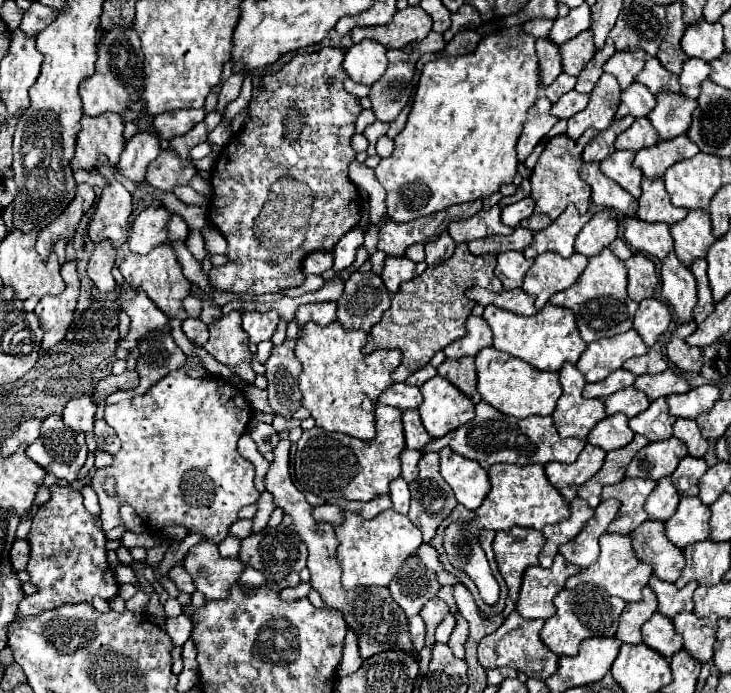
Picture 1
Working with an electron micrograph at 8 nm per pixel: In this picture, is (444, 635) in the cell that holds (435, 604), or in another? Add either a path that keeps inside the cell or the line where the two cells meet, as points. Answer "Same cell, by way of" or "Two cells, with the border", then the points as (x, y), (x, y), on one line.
Two cells, with the border (436, 641), (435, 630), (437, 629), (437, 626), (443, 621), (443, 618), (450, 611)

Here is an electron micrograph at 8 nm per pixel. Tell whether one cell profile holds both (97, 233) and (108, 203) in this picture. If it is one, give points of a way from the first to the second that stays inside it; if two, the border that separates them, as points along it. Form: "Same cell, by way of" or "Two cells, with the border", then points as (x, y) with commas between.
Same cell, by way of (97, 218)

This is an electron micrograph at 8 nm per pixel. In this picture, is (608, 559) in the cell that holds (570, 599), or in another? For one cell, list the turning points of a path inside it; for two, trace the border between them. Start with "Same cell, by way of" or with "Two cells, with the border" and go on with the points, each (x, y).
Two cells, with the border (565, 589), (574, 590), (580, 585), (595, 585), (598, 589), (603, 589), (609, 596), (622, 598), (626, 603)

